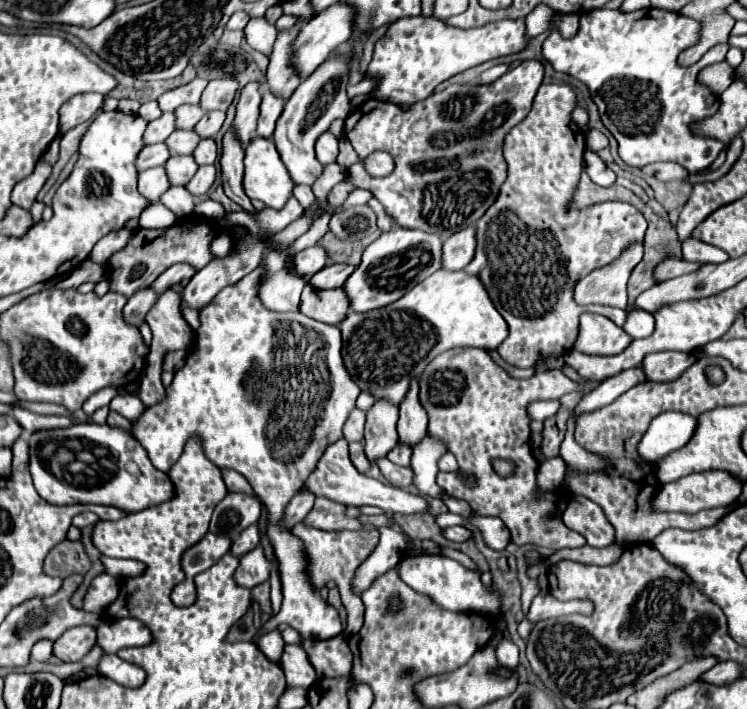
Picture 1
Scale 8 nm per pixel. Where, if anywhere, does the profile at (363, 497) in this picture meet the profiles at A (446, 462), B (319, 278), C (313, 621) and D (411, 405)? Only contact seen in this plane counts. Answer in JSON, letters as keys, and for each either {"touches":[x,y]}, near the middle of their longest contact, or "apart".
{"A":"apart","B":"apart","C":{"touches":[320,458]},"D":"apart"}

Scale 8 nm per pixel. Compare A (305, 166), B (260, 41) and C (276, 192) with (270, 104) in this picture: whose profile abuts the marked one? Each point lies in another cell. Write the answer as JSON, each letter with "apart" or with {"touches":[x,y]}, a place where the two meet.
{"A":{"touches":[278,118]},"B":"apart","C":{"touches":[262,136]}}

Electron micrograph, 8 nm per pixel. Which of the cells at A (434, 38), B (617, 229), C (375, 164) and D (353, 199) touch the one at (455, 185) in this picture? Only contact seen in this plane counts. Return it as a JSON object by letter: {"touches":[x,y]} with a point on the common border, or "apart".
{"A":{"touches":[384,101]},"B":{"touches":[504,156]},"C":{"touches":[372,175]},"D":{"touches":[365,189]}}

